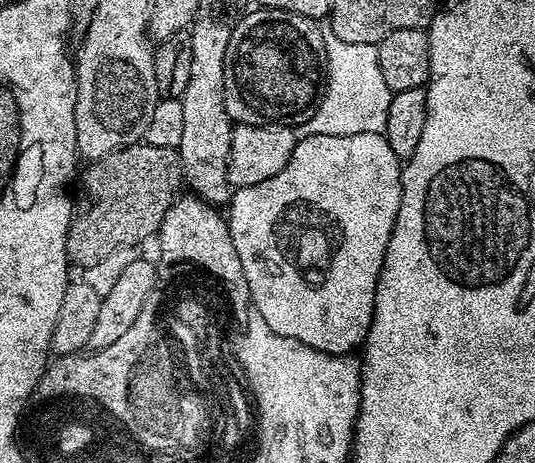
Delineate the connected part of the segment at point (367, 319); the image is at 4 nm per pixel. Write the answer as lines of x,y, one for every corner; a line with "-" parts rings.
316,134
315,136
301,137
295,143
292,150
292,158
288,158
288,162
284,166
284,170
280,170
280,174
272,174
272,178
268,178
264,182
256,182
256,186
244,186
243,188
233,189
230,202
228,205
228,221
232,236
232,243
236,246
236,251
240,256
240,263
244,268
244,276
248,280
248,290
250,291
250,304
253,311
260,317
264,318
264,322
268,322
268,326
272,330
276,330
276,334
284,334
284,338
296,338
300,342
304,342
304,346
312,346
321,352
327,352
333,356
345,356
353,353
365,341
370,323
374,317
374,299
376,298
376,286
380,278
380,270
384,266
384,254
388,250
388,238
392,238
392,230
396,222
396,214
400,210
400,194
402,193
402,164
398,156
392,154
392,146
388,146
385,135
382,134

